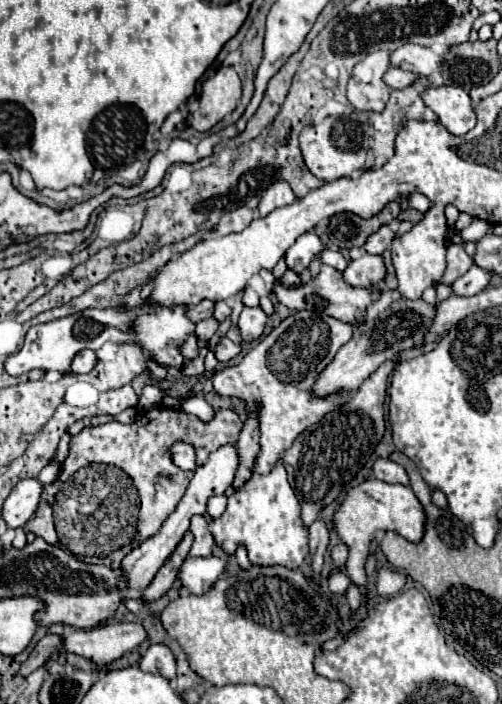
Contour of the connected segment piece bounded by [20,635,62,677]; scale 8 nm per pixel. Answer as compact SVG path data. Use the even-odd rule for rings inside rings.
M46 635L46 637L42 637L38 643L36 643L36 647L34 647L34 651L30 653L30 657L28 657L28 661L26 663L22 663L22 669L20 669L20 673L26 677L26 675L30 675L32 671L36 671L40 665L44 665L56 651L60 651L62 649L62 643L60 643L60 635Z

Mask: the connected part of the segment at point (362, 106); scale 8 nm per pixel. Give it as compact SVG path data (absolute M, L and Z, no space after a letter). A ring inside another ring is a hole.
M390 51L370 53L354 67L348 83L348 101L360 111L382 111L388 101L384 73L390 69Z

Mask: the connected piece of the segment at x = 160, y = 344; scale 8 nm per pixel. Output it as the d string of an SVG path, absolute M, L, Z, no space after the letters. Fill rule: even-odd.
M144 301L134 309L126 309L124 305L108 307L108 309L84 309L70 317L30 327L22 349L6 359L6 371L12 377L20 377L32 369L44 369L44 371L56 369L56 371L70 373L72 359L82 349L100 349L104 341L136 343L156 363L164 367L172 366L180 369L185 362L177 347L180 347L190 335L196 335L196 325L190 321L188 309L184 305L160 307Z

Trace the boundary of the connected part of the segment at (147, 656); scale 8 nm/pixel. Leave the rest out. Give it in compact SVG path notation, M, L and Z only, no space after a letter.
M150 645L148 651L142 655L140 669L160 673L166 679L174 679L176 677L176 659L174 659L170 647L166 647L166 645Z

